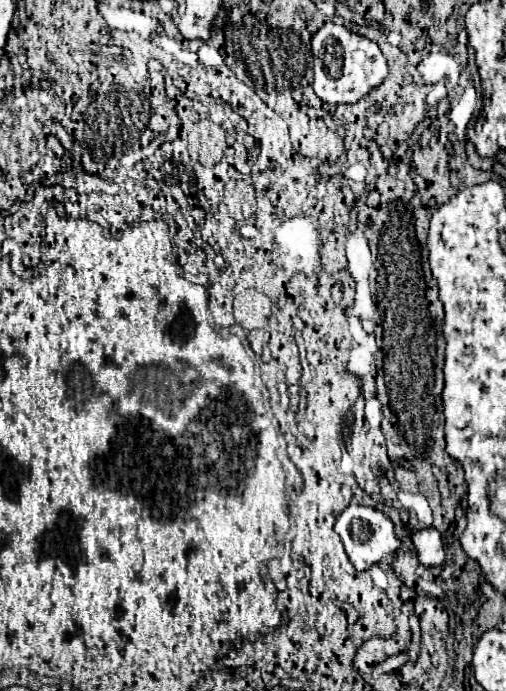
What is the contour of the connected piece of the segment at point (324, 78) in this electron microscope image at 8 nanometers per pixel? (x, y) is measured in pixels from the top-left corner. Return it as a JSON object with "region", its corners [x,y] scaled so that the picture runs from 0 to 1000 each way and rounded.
{"region":[[[642,32],[615,52],[615,69],[619,69],[619,84],[623,84],[619,130],[638,148],[702,151],[729,130],[749,124],[765,110],[765,90],[761,90],[761,81],[753,78],[753,69],[729,55],[702,49],[682,38]]]}

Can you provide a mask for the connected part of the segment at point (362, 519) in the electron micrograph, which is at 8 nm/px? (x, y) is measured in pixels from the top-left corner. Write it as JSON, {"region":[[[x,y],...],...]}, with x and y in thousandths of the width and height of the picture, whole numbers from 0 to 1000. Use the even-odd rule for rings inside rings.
{"region":[[[706,729],[686,732],[666,747],[658,764],[662,764],[666,776],[674,779],[694,816],[709,828],[729,825],[737,816],[749,816],[757,808],[769,808],[773,802],[781,802],[785,793],[789,793],[789,787],[792,787],[789,779],[785,779],[785,773],[781,773],[777,755],[757,741],[749,741],[749,738],[733,735],[733,732],[706,732]],[[713,776],[717,776],[717,784],[713,784]]]}

